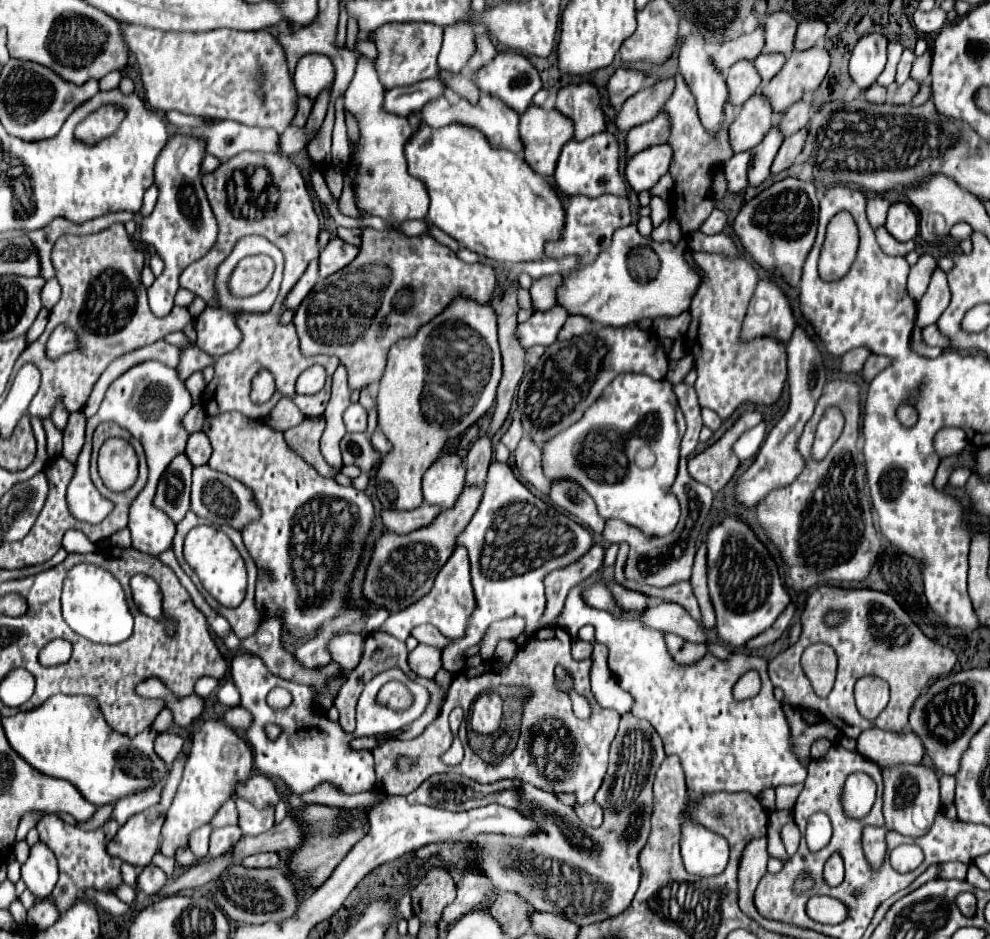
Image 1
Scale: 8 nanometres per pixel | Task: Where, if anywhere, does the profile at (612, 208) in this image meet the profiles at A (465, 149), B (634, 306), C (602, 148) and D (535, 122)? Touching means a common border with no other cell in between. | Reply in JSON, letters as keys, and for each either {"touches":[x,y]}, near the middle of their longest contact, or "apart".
{"A":{"touches":[561,232]},"B":{"touches":[607,246]},"C":{"touches":[596,195]},"D":"apart"}

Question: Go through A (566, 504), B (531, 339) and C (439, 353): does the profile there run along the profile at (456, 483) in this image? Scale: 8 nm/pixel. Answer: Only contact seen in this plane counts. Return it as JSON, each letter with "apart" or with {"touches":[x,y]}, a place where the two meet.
{"A":"apart","B":"apart","C":{"touches":[423,475]}}

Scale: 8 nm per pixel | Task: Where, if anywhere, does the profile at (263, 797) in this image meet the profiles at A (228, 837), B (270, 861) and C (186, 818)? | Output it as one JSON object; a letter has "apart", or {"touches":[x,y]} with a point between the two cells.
{"A":"apart","B":"apart","C":{"touches":[240,781]}}

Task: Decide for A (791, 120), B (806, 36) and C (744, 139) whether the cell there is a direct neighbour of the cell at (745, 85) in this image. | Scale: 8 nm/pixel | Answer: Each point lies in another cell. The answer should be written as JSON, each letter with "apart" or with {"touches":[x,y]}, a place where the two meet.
{"A":"apart","B":"apart","C":{"touches":[748,100]}}

